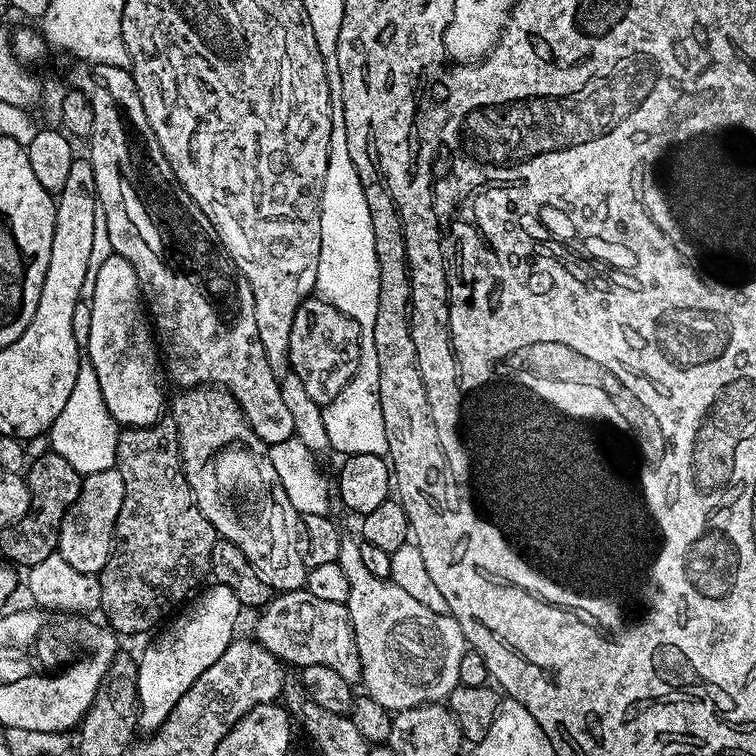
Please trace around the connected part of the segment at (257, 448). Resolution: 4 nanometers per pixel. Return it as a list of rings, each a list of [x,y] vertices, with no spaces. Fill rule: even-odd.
[[[197,386],[177,393],[170,400],[170,419],[176,423],[180,435],[180,463],[184,477],[202,514],[216,527],[223,539],[234,542],[234,546],[246,554],[258,574],[277,593],[301,591],[308,578],[308,569],[296,548],[298,514],[290,498],[286,498],[286,490],[282,490],[274,462],[270,462],[269,445],[264,444],[258,434],[254,434],[238,402],[223,388]]]

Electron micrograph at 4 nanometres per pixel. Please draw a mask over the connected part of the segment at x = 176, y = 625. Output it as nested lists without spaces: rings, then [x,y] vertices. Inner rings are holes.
[[[213,583],[211,587],[205,587],[191,603],[181,607],[175,613],[176,621],[165,623],[151,637],[153,640],[145,646],[144,653],[138,656],[136,685],[140,713],[136,727],[141,733],[151,734],[160,728],[170,710],[178,706],[178,698],[182,698],[182,694],[186,694],[186,690],[190,690],[190,686],[194,686],[194,682],[198,682],[198,678],[202,678],[202,674],[222,658],[226,646],[232,644],[232,631],[240,620],[242,606],[238,598],[234,598],[234,590],[230,590],[230,586]]]

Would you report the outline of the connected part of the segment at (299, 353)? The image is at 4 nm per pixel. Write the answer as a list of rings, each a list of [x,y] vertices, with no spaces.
[[[313,294],[301,302],[294,314],[294,322],[290,326],[290,346],[288,347],[288,362],[291,375],[302,378],[302,386],[310,398],[321,406],[331,405],[340,395],[345,395],[353,376],[361,371],[360,362],[360,328],[344,312],[340,312],[334,305],[321,300],[319,295]]]

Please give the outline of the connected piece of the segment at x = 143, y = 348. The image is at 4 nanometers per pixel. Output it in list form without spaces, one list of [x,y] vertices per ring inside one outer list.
[[[111,255],[106,258],[106,262],[102,262],[102,266],[98,269],[98,282],[94,282],[94,298],[90,301],[91,309],[91,329],[90,340],[86,347],[87,363],[94,366],[94,373],[98,374],[98,384],[102,386],[100,397],[106,402],[106,410],[110,410],[110,414],[116,419],[117,425],[124,428],[145,428],[156,423],[161,419],[163,410],[166,408],[166,396],[164,400],[164,380],[166,384],[166,372],[162,367],[162,356],[158,351],[158,340],[154,335],[153,329],[150,327],[149,317],[146,315],[145,305],[142,303],[140,295],[140,283],[138,282],[138,274],[134,270],[134,266],[126,260],[124,256]]]

